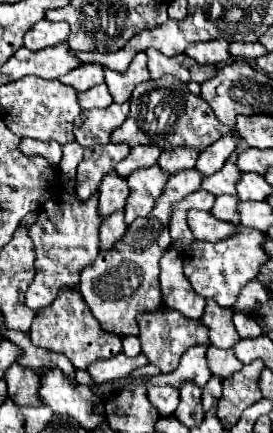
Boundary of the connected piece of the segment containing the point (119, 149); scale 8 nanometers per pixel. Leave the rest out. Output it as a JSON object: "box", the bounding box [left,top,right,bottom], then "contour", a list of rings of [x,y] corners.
{"box":[76,144,130,200],"contour":[[[106,144],[86,148],[84,160],[78,164],[78,184],[76,184],[76,198],[88,200],[102,182],[102,176],[116,168],[120,160],[126,158],[130,148],[126,144]]]}

